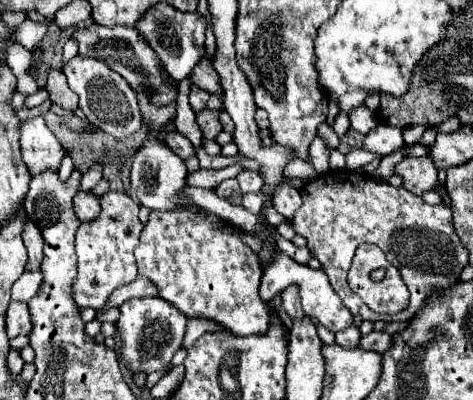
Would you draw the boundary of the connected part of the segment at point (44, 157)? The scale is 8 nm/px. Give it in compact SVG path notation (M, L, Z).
M41 116L29 118L21 124L21 152L31 176L49 168L57 170L65 156L65 148Z

